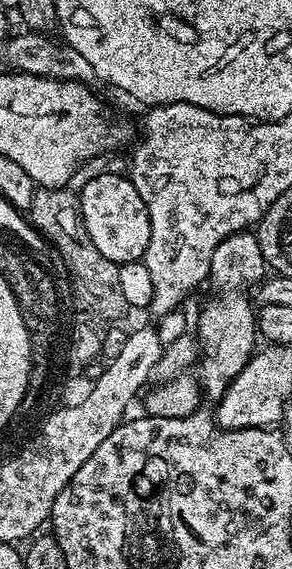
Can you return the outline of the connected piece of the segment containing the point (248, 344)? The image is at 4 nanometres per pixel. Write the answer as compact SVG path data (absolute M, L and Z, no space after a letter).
M241 230L239 234L228 236L216 248L210 257L210 276L209 285L214 285L215 294L207 300L202 306L202 311L198 314L198 334L196 341L200 347L200 357L196 362L196 377L203 395L206 394L211 400L221 398L222 393L230 387L230 381L235 378L250 362L250 355L255 353L254 338L256 339L256 314L251 308L246 298L246 288L250 285L253 287L268 274L268 267L265 262L255 260L258 254L258 236L257 233L250 230Z

